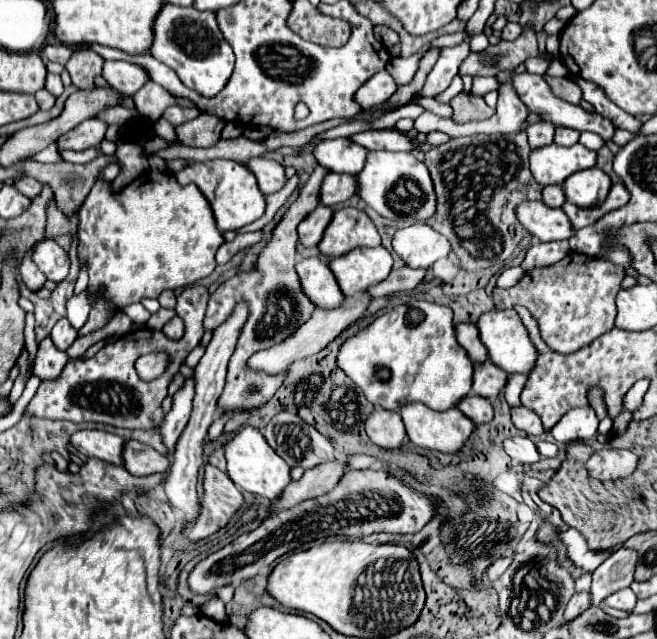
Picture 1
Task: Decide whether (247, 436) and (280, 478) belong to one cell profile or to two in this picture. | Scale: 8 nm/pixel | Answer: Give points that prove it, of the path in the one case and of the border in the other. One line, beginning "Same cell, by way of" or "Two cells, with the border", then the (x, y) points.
Same cell, by way of (262, 457)

